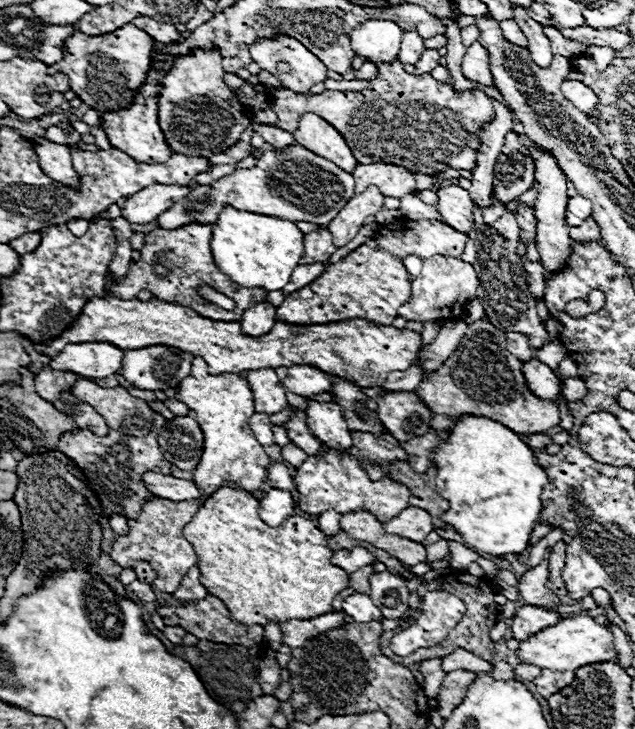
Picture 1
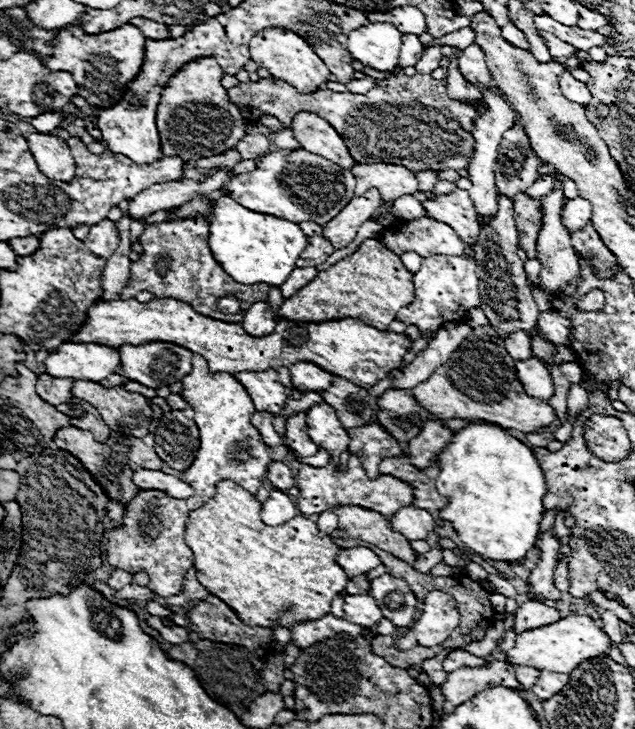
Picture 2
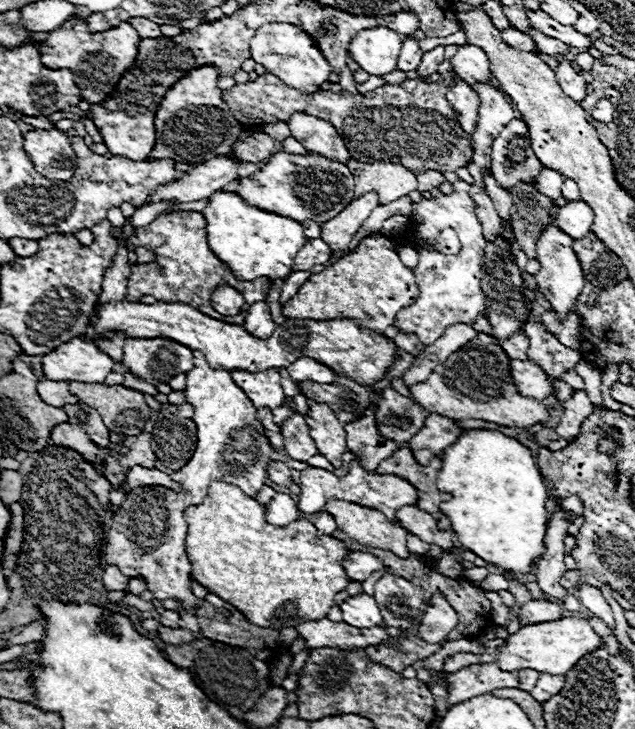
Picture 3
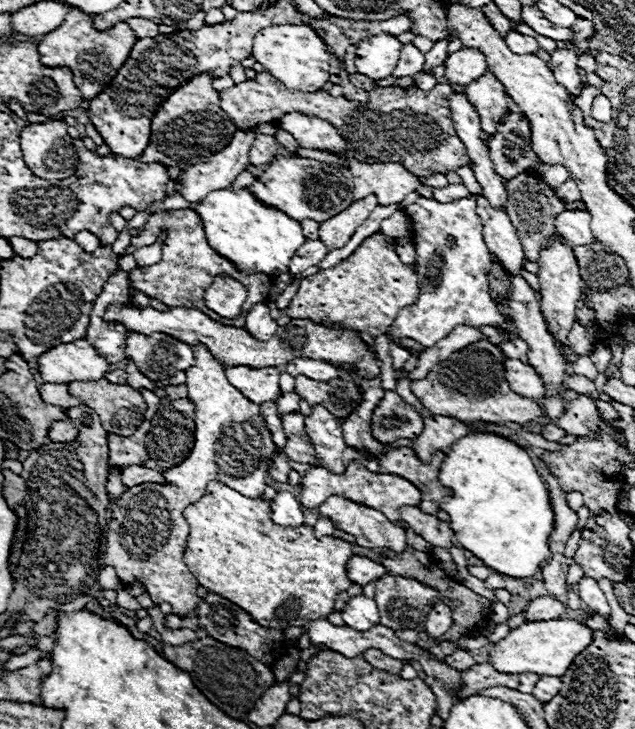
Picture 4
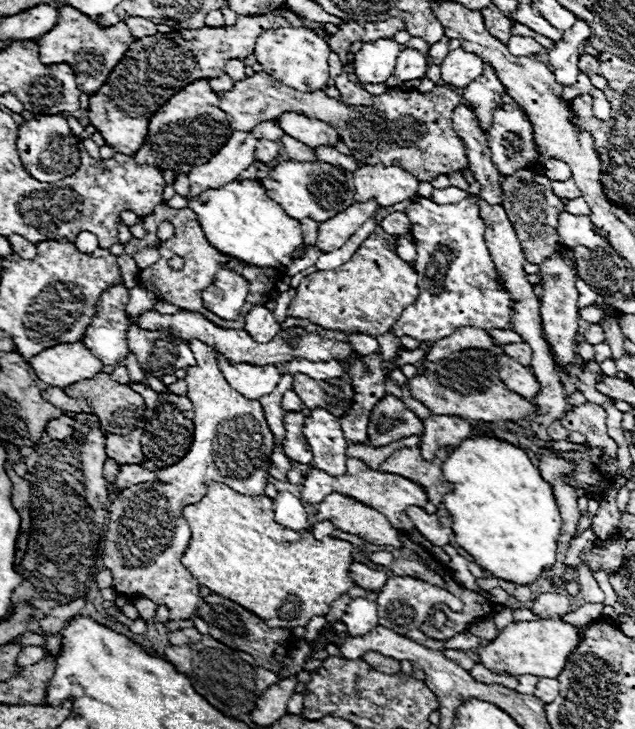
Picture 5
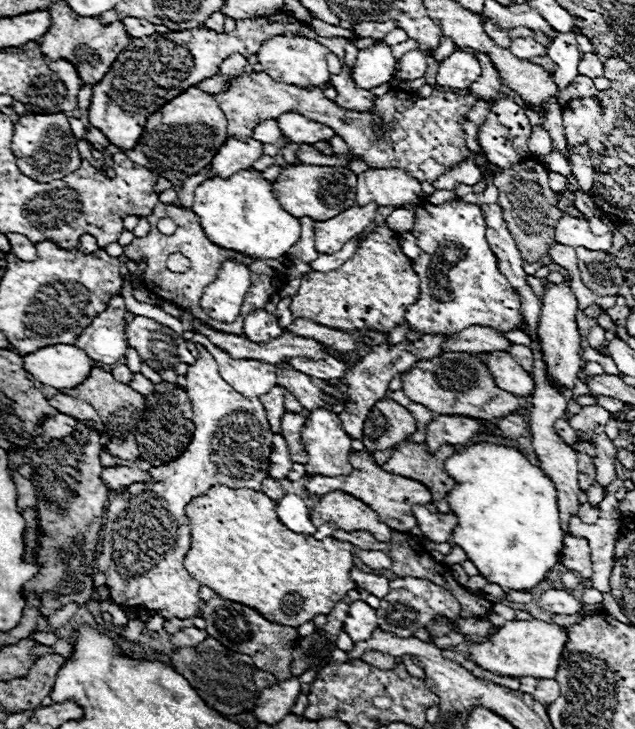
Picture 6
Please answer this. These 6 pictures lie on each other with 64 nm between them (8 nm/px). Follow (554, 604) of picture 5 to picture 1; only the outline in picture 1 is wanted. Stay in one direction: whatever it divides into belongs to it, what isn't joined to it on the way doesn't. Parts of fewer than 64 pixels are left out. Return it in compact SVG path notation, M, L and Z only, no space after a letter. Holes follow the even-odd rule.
M522 606L516 610L514 618L512 618L512 638L516 638L518 642L538 634L540 630L544 630L546 626L556 624L560 618L554 612L548 612L544 608L538 606Z

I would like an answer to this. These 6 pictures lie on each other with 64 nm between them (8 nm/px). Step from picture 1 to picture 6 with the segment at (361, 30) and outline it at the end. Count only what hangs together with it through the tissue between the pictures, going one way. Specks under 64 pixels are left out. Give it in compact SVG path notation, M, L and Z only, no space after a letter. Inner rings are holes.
M380 40L364 50L358 50L358 58L352 66L354 84L364 90L380 86L392 78L394 66L396 58L392 56L392 48Z

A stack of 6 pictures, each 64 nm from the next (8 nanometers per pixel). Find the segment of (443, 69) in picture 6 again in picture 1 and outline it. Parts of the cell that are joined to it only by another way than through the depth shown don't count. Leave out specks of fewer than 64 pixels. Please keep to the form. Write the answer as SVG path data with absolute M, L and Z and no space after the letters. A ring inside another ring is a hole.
M474 42L470 48L466 48L462 58L462 74L472 82L480 82L482 86L492 86L494 80L490 72L490 58L480 42Z

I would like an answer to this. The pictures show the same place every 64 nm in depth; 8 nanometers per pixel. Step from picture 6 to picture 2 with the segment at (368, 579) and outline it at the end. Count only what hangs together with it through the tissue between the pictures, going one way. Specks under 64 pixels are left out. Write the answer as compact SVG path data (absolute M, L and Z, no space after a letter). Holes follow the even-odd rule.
M362 546L340 550L340 554L338 554L336 560L338 560L338 566L344 568L344 572L348 574L348 578L358 576L358 574L366 574L372 568L376 568L376 566L382 564L380 558L372 550L362 548Z

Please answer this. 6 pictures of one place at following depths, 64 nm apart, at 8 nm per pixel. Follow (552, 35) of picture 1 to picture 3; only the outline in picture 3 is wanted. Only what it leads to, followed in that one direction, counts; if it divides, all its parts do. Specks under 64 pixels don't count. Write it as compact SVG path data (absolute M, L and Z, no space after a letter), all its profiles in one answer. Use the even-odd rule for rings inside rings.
M534 28L528 30L528 34L534 38L534 42L540 46L540 50L544 50L544 54L548 54L548 56L556 58L556 56L566 56L570 52L570 48L564 42L550 38L550 36L534 30Z

